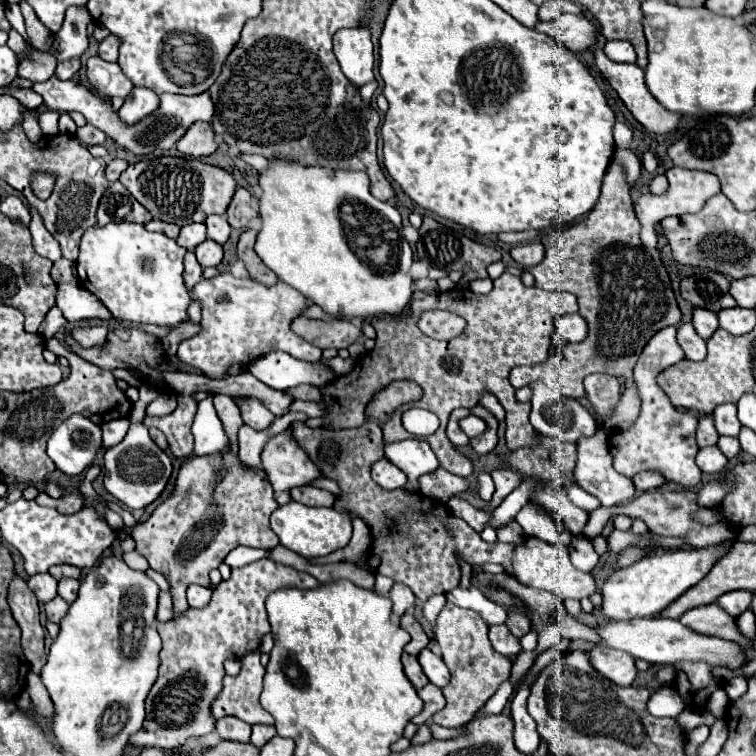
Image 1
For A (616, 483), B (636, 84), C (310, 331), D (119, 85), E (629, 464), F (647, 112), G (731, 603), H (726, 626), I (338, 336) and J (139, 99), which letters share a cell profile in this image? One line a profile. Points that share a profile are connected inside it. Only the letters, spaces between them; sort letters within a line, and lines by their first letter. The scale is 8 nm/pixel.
A
B F
C I
D
E
G
H
J

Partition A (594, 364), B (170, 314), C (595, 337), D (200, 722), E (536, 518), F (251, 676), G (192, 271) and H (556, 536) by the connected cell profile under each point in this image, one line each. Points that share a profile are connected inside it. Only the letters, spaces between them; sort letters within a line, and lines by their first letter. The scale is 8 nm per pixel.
A C
B
D
E H
F
G

